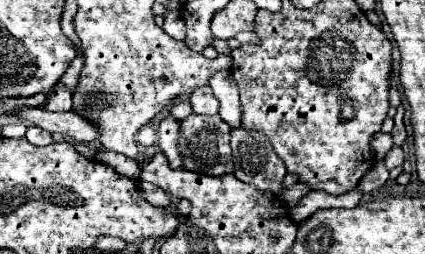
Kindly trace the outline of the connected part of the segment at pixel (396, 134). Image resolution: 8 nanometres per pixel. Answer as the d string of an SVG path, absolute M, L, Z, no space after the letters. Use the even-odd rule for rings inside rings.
M403 105L397 107L397 115L395 115L395 127L393 127L393 141L395 145L401 145L407 137L407 131L405 131L405 123L403 123Z

